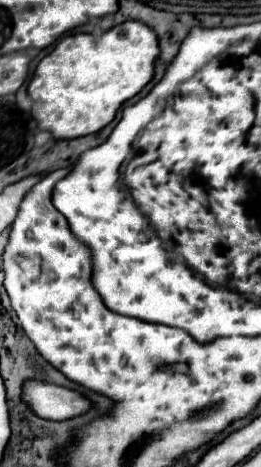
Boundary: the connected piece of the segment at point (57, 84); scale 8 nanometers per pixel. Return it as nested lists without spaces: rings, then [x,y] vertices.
[[[128,20],[120,26],[108,30],[102,38],[92,38],[90,34],[72,34],[62,38],[56,48],[46,54],[28,84],[28,96],[34,100],[32,118],[36,120],[40,130],[52,132],[56,140],[64,138],[78,138],[92,132],[98,132],[106,124],[110,124],[118,112],[118,108],[134,98],[154,74],[154,60],[158,56],[158,38],[156,34],[142,22]]]

